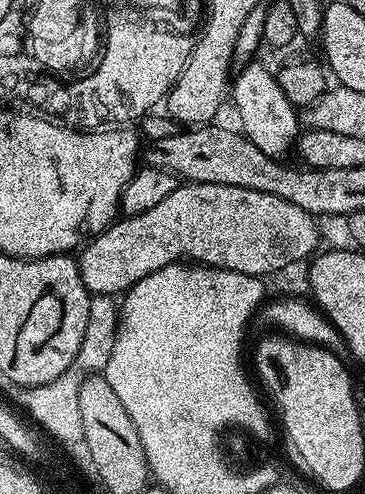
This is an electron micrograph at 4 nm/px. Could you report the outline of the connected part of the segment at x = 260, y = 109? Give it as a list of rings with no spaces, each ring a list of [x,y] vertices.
[[[254,62],[240,69],[231,84],[231,104],[232,100],[233,108],[241,119],[240,131],[251,142],[255,142],[255,146],[259,146],[263,154],[285,158],[288,157],[285,156],[288,152],[294,151],[299,135],[299,127],[297,128],[299,112],[287,98],[287,94],[283,94],[283,86],[279,86],[274,69],[271,70],[260,62]]]

